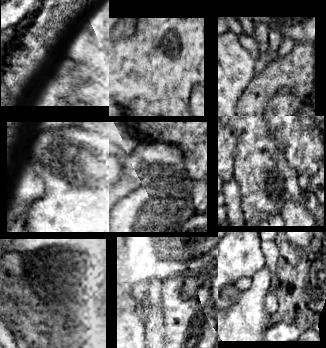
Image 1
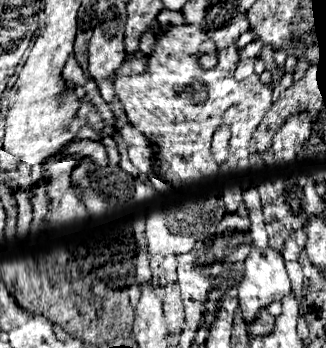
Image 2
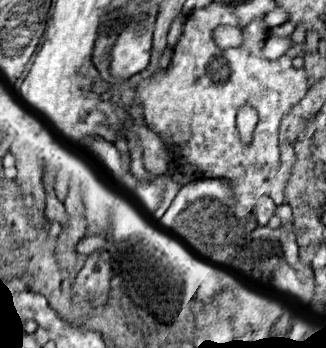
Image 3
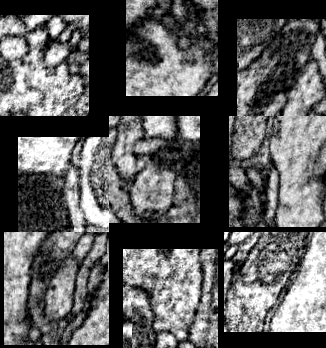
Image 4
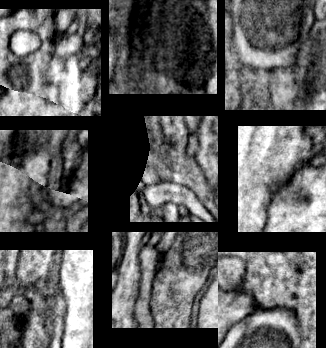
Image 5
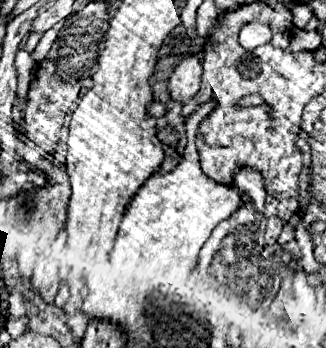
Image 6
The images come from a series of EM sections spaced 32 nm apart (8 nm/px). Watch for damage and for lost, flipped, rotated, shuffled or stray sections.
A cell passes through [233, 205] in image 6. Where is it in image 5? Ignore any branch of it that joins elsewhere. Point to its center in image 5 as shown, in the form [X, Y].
[311, 216]

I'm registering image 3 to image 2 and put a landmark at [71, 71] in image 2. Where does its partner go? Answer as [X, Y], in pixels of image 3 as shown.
[86, 71]

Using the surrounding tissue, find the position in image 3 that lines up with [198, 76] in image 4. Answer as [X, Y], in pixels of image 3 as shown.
[155, 195]

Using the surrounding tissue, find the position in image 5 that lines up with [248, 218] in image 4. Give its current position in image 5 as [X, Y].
[31, 347]

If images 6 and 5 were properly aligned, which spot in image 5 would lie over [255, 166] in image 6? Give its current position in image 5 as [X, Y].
[289, 304]

